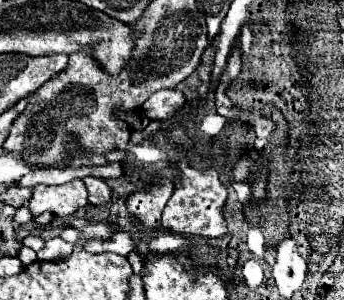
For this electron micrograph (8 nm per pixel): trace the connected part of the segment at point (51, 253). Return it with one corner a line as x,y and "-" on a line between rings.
59,236
57,238
51,238
45,242
45,246
37,252
37,258
43,260
43,262
51,262
51,260
65,260
71,252
73,244
61,240

